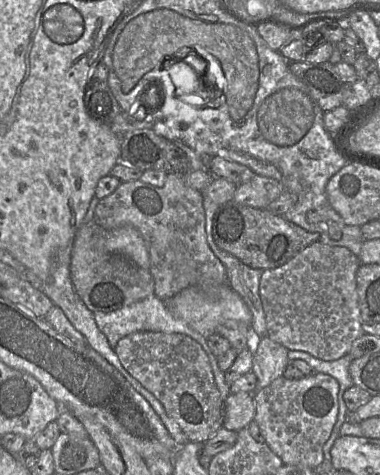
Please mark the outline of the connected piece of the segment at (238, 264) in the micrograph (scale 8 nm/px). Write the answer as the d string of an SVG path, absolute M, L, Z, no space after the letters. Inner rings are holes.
M203 196L207 243L214 255L225 267L228 285L242 297L252 313L251 334L256 338L262 338L267 336L265 313L259 291L263 270L247 266L238 258L216 245L212 235L212 224L214 214L219 206L207 196Z

